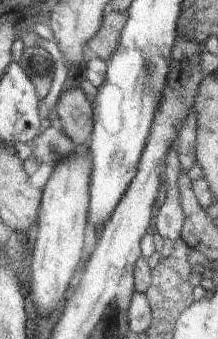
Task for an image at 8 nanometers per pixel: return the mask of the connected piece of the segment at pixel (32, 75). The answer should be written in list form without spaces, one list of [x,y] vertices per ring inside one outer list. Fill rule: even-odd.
[[[25,47],[19,65],[35,85],[37,97],[46,97],[55,73],[55,63],[51,54],[42,47]]]

